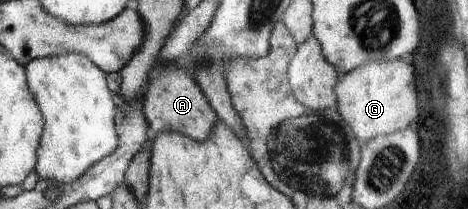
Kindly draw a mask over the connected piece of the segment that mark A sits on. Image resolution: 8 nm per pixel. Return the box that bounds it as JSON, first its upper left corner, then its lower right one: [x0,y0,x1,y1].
[140,64,218,141]

